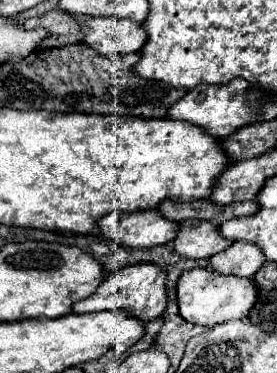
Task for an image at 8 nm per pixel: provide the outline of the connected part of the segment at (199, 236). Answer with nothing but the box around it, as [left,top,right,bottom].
[175,220,233,258]

